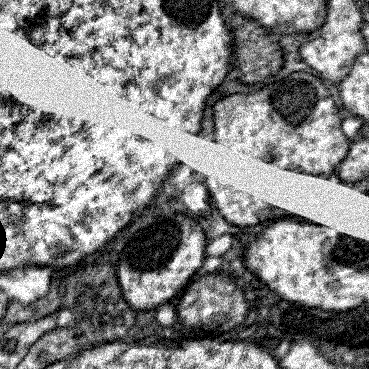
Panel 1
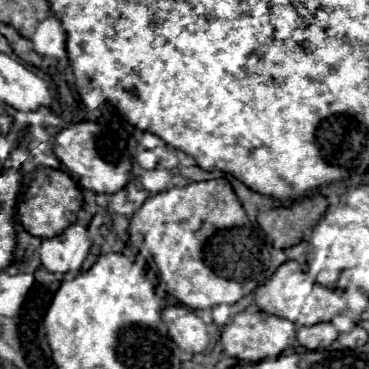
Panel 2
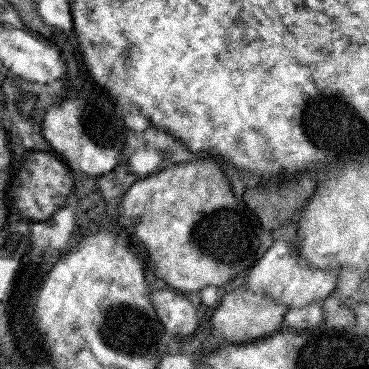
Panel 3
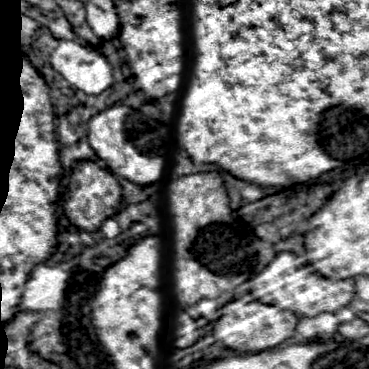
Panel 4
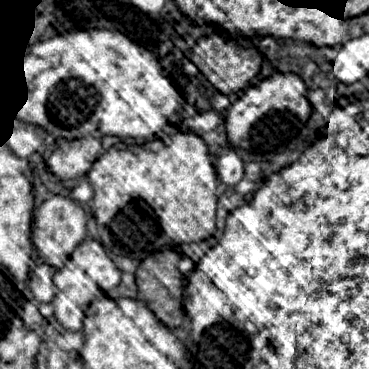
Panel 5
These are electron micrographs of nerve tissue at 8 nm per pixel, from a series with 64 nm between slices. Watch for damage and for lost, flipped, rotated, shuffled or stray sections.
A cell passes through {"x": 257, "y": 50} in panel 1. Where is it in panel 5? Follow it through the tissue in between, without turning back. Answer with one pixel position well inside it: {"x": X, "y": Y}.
{"x": 160, "y": 282}

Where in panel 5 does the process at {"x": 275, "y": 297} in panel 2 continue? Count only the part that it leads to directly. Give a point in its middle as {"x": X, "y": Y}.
{"x": 88, "y": 273}

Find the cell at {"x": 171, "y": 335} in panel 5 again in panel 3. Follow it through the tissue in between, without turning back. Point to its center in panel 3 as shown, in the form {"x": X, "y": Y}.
{"x": 357, "y": 216}

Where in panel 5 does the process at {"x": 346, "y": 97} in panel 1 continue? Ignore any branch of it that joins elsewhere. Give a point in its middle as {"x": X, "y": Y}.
{"x": 58, "y": 226}

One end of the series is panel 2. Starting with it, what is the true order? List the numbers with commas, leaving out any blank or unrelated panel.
2, 3, 4, 5, 1

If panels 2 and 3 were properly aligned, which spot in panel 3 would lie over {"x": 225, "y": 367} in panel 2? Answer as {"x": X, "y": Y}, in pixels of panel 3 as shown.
{"x": 212, "y": 352}

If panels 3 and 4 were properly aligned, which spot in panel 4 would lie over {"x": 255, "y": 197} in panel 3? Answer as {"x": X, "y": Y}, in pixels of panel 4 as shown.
{"x": 253, "y": 212}

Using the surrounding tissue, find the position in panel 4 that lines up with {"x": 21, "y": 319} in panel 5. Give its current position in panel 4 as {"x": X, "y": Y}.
{"x": 362, "y": 334}

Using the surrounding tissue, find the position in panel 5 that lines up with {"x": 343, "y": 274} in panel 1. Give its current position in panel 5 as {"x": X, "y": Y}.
{"x": 95, "y": 76}

